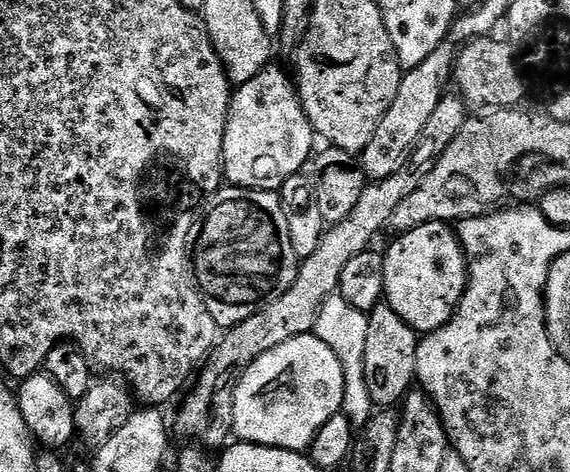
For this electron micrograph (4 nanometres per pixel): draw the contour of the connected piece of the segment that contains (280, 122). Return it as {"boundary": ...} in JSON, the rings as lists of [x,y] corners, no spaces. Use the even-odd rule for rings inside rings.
{"boundary":[[[269,64],[232,93],[223,137],[222,169],[232,186],[278,192],[289,176],[300,173],[303,165],[312,161],[317,143],[315,129],[305,116],[292,75],[275,65]]]}

